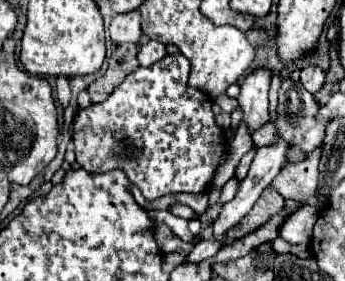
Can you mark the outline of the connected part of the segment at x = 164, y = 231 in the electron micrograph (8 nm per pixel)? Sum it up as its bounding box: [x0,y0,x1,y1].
[154,223,193,255]

